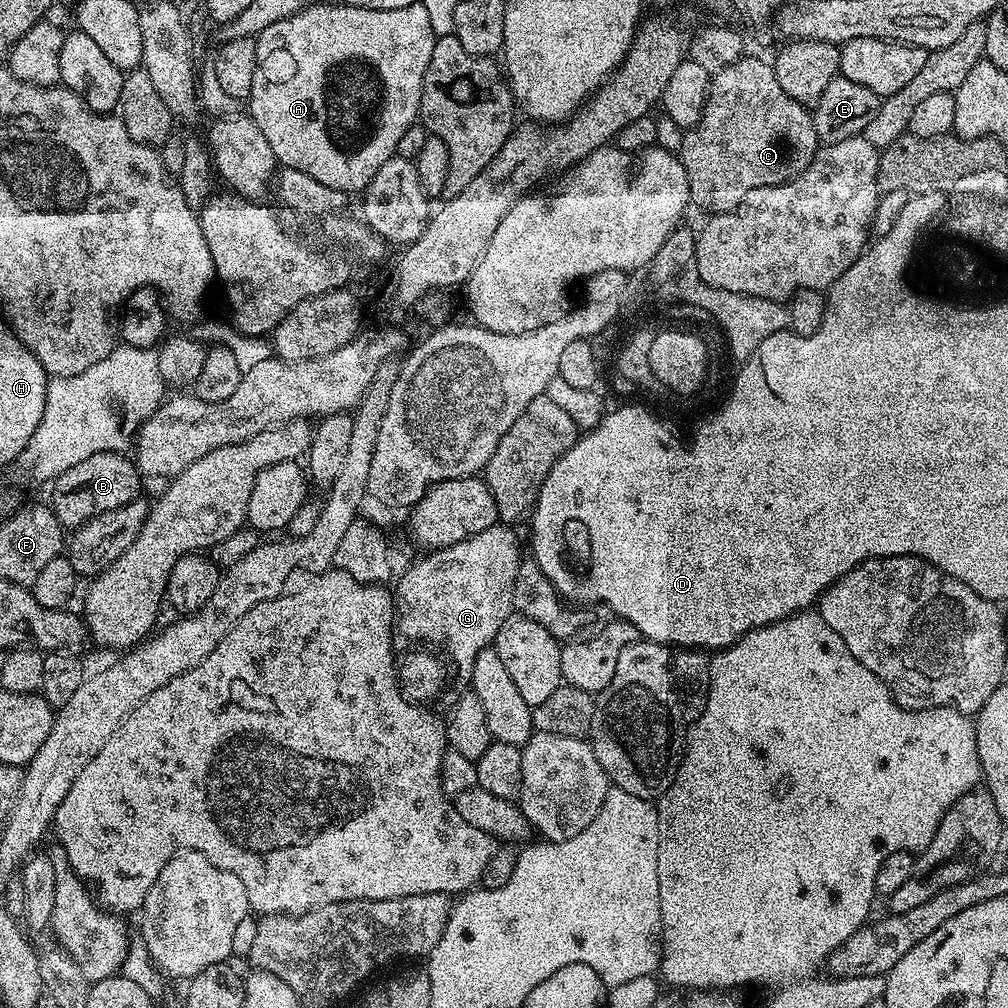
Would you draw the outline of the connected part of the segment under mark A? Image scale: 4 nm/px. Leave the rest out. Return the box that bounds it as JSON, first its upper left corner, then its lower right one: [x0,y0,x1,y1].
[246,2,436,193]

